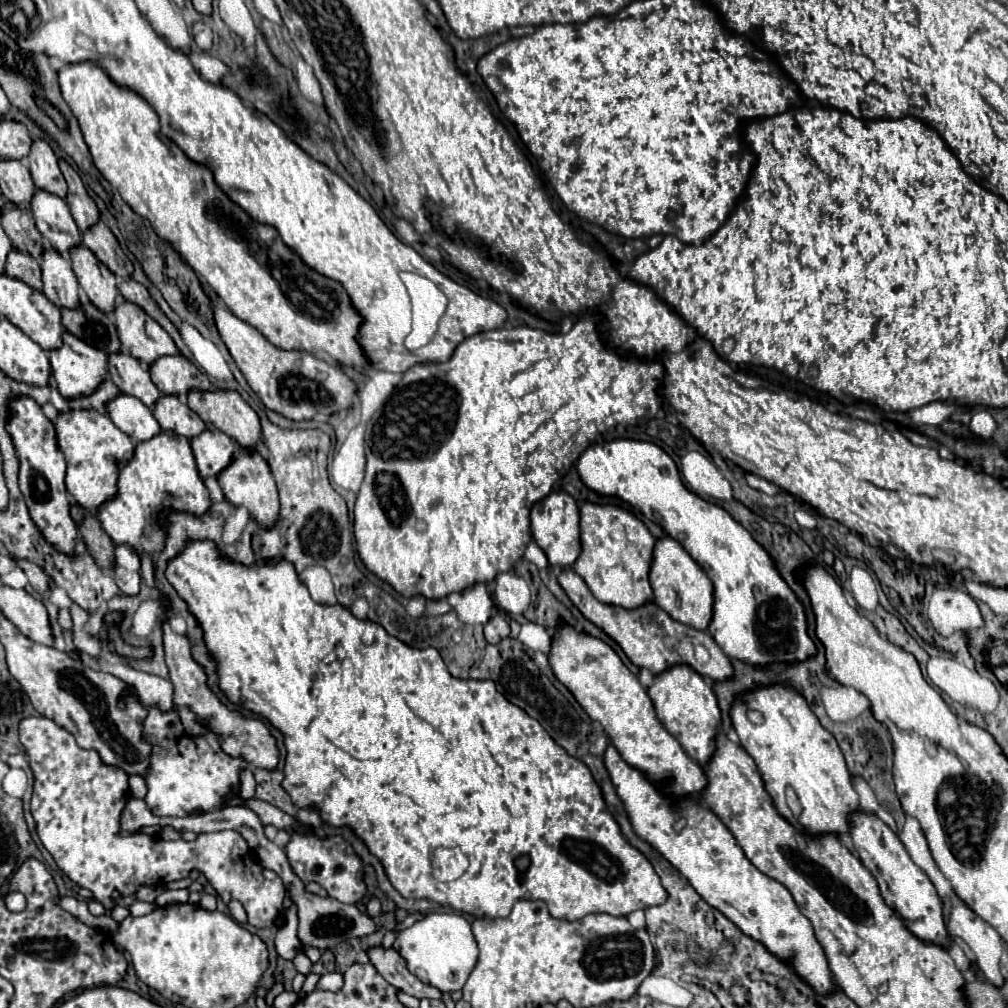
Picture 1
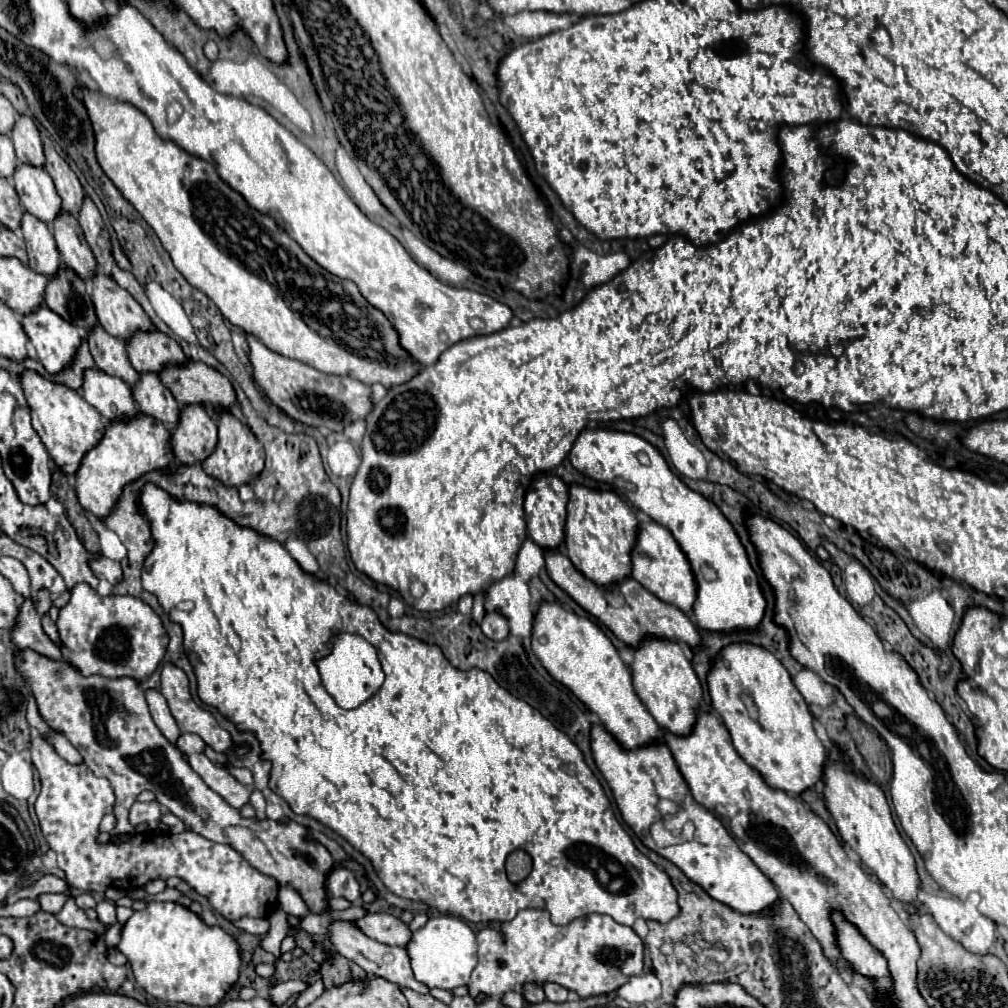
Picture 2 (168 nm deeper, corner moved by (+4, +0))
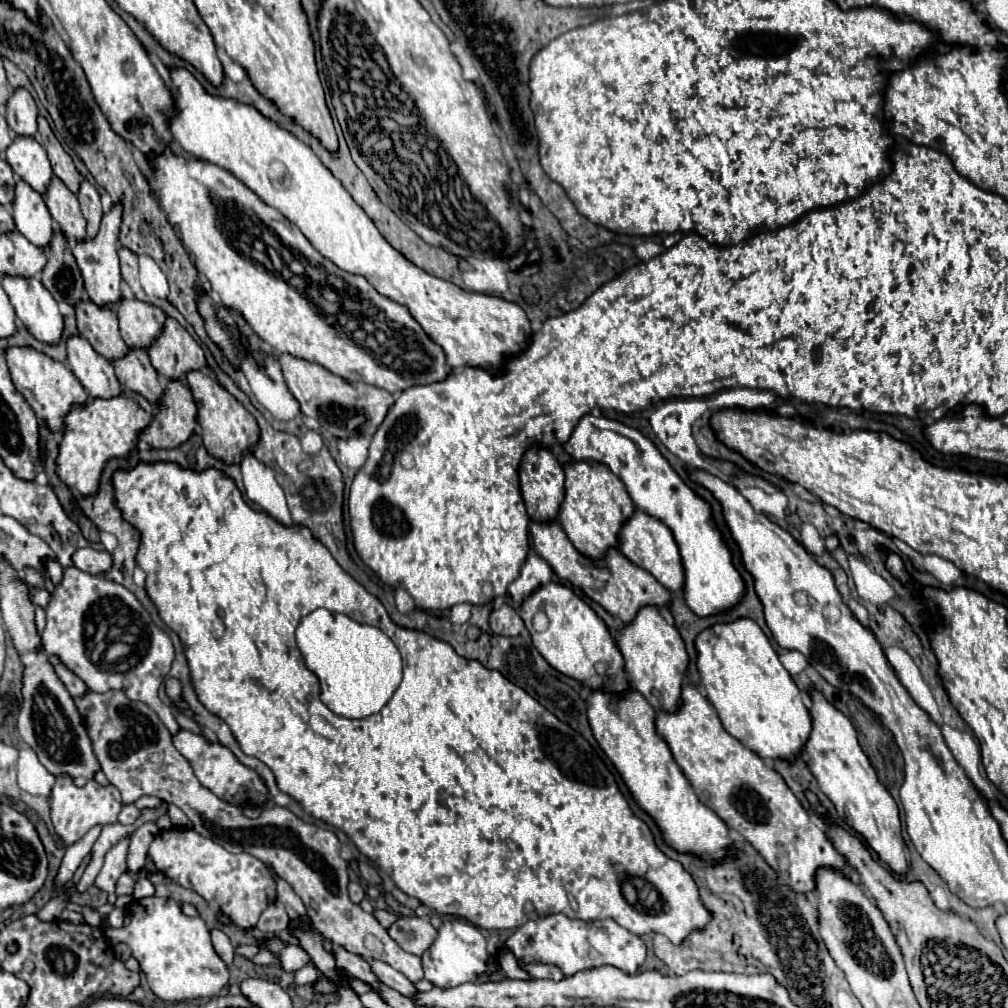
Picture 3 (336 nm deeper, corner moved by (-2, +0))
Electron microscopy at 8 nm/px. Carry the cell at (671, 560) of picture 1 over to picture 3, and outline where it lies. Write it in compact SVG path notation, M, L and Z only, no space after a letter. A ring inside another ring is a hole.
M635 510L629 520L623 522L619 530L619 550L639 568L645 568L651 572L667 590L677 592L683 588L683 566L679 562L679 548L673 540L671 530L659 522L657 518L651 518L649 514Z

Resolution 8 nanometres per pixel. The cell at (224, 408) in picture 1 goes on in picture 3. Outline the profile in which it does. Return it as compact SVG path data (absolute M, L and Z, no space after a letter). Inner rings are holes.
M169 316L163 324L163 332L149 344L147 354L153 368L165 378L179 378L181 374L201 370L207 364L201 346L175 318Z

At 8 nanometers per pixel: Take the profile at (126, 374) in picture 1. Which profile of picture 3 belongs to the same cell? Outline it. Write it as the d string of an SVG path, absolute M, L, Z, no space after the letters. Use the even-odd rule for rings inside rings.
M81 300L75 306L75 318L79 334L83 334L101 356L113 360L127 354L127 344L123 338L119 338L117 318L111 306L99 306L91 300Z

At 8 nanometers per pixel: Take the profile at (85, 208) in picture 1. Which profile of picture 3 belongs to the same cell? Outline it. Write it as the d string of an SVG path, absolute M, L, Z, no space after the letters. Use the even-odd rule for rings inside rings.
M43 116L37 118L37 126L39 126L39 128L37 128L39 140L41 140L41 144L45 146L45 150L47 150L47 154L49 154L49 162L51 162L53 174L59 176L73 194L77 194L79 182L81 182L81 174L77 172L71 156L63 150L63 146L59 144L59 140L57 140L55 134L53 134L49 122L47 122Z

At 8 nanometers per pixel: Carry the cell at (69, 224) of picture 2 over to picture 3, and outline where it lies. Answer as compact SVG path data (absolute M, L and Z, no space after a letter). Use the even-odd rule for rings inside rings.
M57 176L51 178L43 198L45 198L45 204L53 220L59 224L59 230L67 234L71 242L83 240L85 238L85 218L81 214L77 196Z

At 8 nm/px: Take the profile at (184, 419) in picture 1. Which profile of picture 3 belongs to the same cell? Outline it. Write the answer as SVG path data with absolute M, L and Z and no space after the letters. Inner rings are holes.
M129 348L123 358L111 360L111 366L125 390L135 390L143 394L151 404L155 404L163 384L159 382L159 376L143 348Z

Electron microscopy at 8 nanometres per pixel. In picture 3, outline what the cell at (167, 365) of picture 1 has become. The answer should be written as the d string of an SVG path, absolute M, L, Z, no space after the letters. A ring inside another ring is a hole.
M121 298L117 302L119 332L127 346L147 348L163 330L165 312L137 298Z

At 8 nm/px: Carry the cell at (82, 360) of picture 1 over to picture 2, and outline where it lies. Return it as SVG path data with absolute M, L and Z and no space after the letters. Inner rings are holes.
M45 304L41 310L23 318L23 328L37 350L39 362L49 374L59 374L73 364L81 336L75 326L53 314Z

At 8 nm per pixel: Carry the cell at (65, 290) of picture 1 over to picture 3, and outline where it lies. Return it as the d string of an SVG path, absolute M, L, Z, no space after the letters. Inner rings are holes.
M15 182L15 198L11 202L15 228L35 246L47 248L53 234L53 218L43 202L43 196L27 182Z

